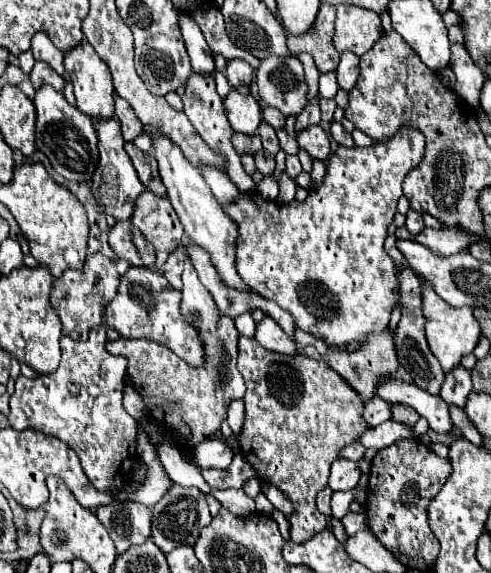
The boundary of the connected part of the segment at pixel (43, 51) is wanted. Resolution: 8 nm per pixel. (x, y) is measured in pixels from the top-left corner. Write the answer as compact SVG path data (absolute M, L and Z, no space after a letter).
M38 32L34 38L32 38L32 54L36 60L42 60L42 62L48 62L60 76L64 76L68 80L68 72L64 68L64 52L60 52L44 32Z

